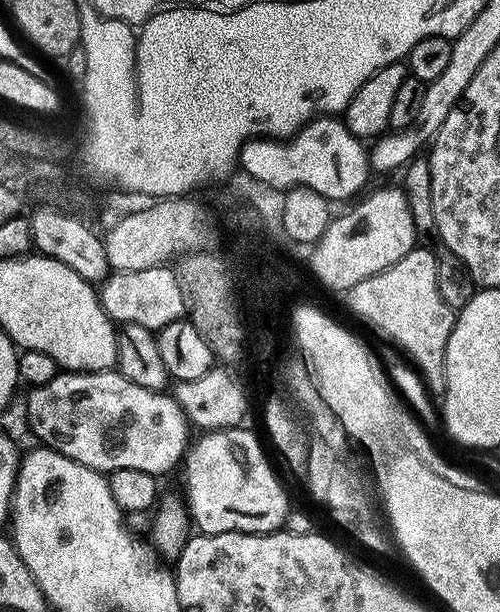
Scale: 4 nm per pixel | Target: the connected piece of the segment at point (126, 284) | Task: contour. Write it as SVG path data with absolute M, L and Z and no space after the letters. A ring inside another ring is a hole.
M169 266L130 272L114 271L100 285L99 295L103 310L118 325L138 324L141 328L160 330L182 319L187 312L185 289L177 279L177 273Z

